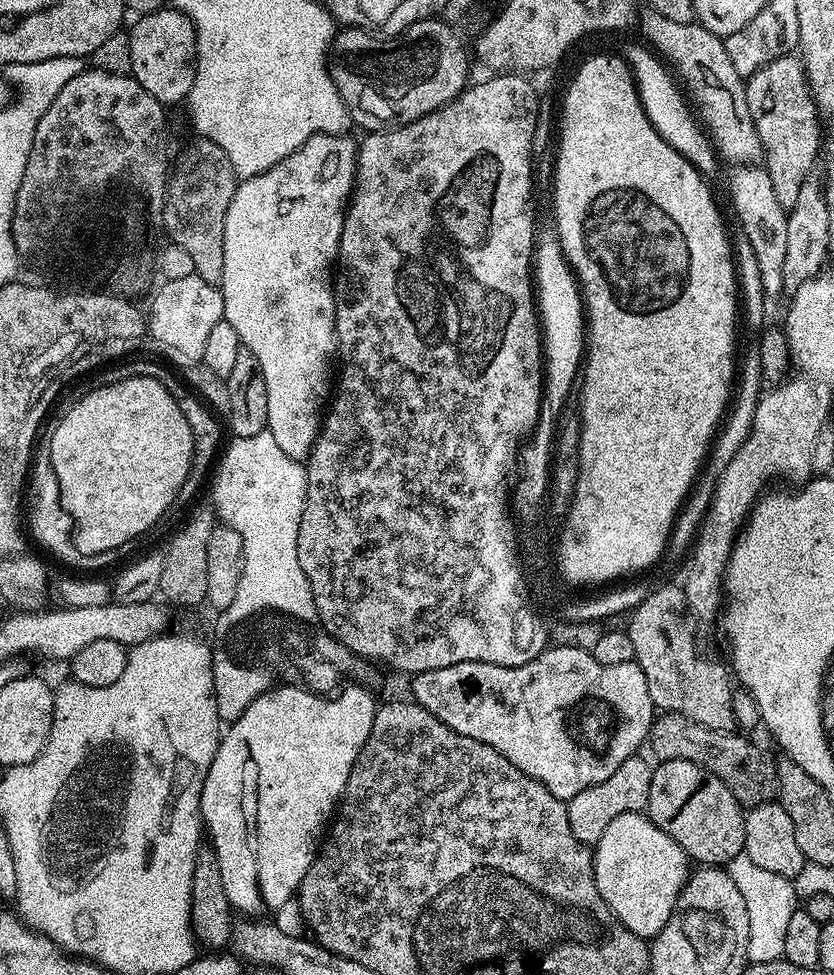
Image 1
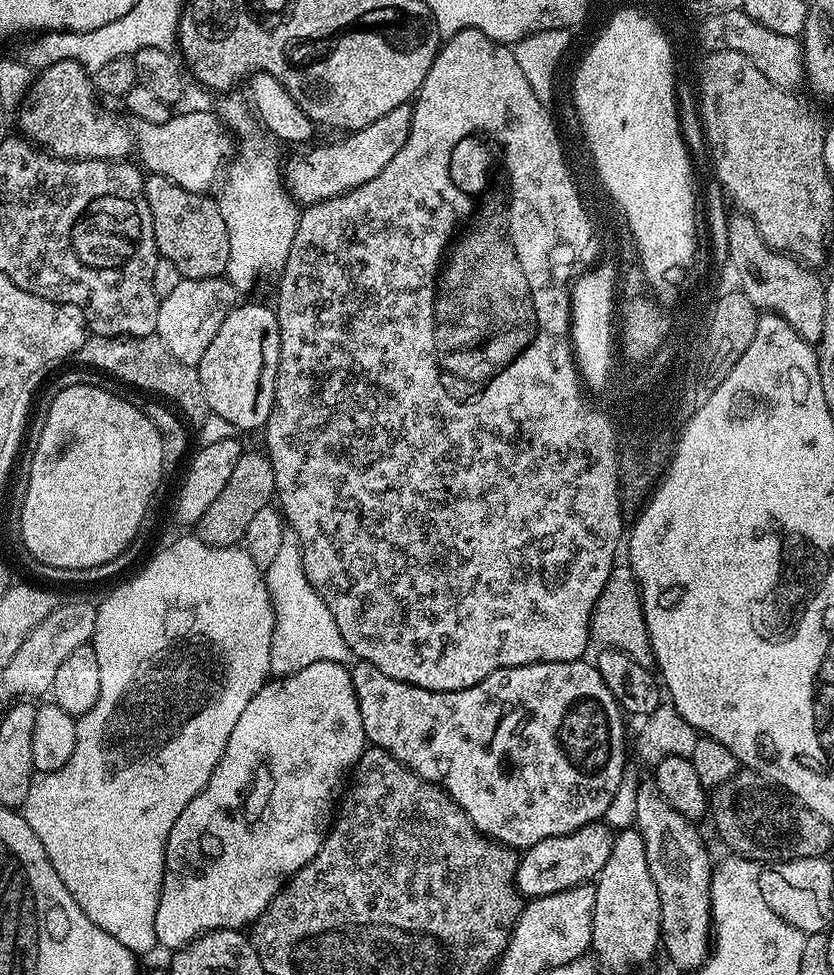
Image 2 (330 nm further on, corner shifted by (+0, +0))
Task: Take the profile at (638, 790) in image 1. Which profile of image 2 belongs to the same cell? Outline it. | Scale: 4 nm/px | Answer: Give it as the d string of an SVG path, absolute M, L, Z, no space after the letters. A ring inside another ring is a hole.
M604 822L587 824L570 834L558 834L554 838L542 838L534 846L523 849L516 862L516 890L524 898L549 896L562 890L570 890L579 884L595 881L610 850L614 846L613 829Z

